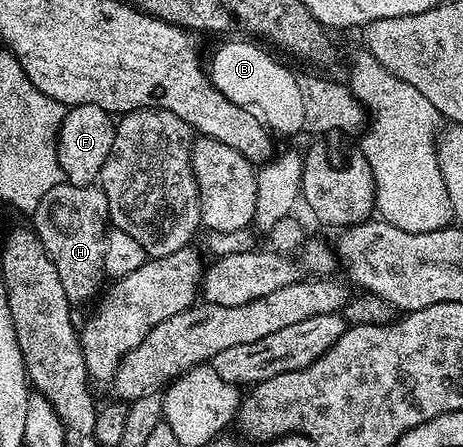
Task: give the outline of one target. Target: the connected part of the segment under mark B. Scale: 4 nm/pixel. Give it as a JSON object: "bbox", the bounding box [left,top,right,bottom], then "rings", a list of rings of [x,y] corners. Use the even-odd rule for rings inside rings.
{"bbox":[209,38,305,136],"rings":[[[233,38],[227,41],[224,46],[218,48],[211,62],[209,60],[209,77],[211,83],[217,90],[238,106],[253,107],[259,114],[264,125],[274,133],[281,133],[291,136],[305,128],[305,108],[302,107],[301,88],[297,85],[296,73],[289,70],[277,59],[273,58],[267,51],[259,48],[258,43],[243,38]]]}

